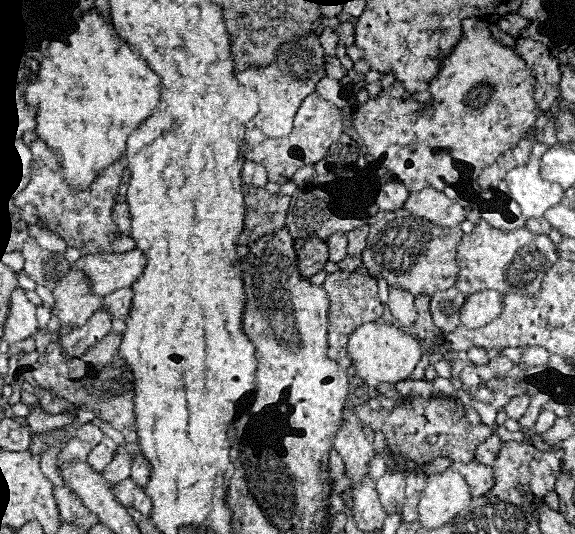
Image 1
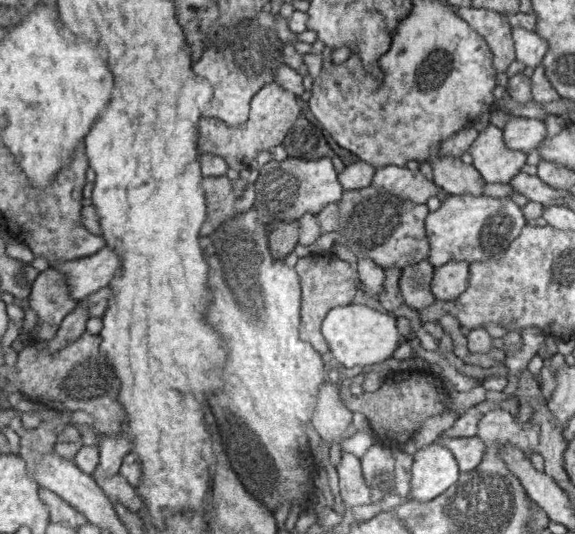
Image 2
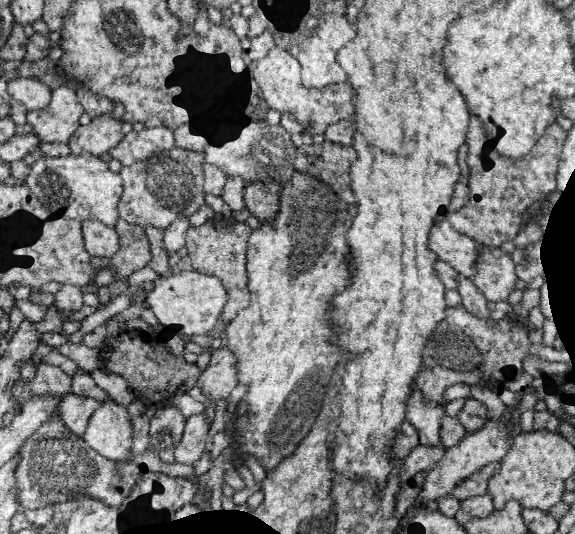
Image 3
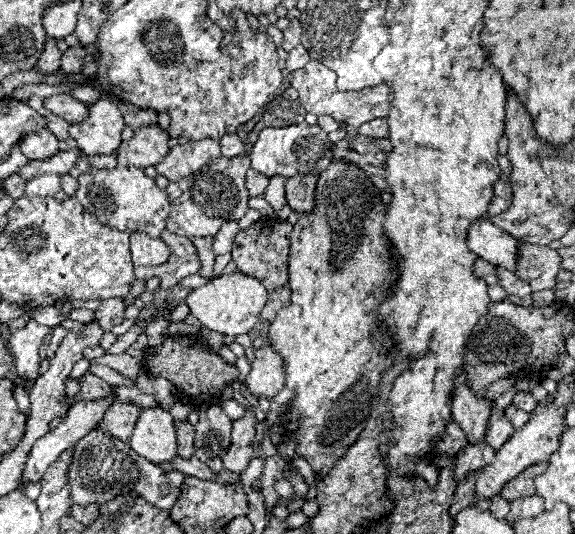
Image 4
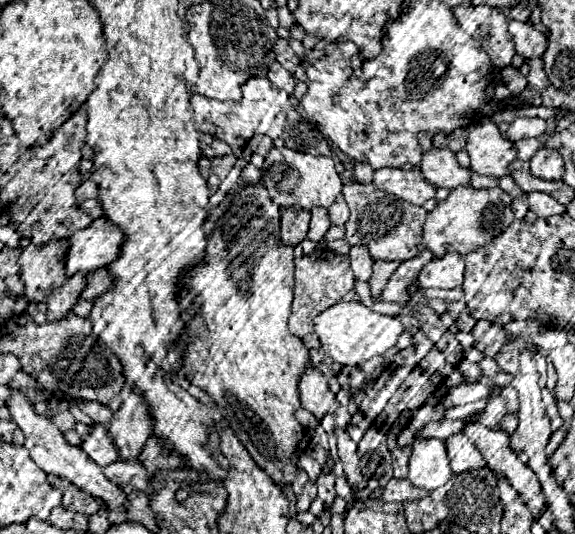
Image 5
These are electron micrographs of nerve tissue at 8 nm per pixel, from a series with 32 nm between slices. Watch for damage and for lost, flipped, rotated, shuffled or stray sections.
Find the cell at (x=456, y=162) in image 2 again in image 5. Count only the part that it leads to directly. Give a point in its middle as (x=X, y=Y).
(x=439, y=167)

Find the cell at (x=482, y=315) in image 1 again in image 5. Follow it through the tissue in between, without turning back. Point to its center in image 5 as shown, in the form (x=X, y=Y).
(x=446, y=273)

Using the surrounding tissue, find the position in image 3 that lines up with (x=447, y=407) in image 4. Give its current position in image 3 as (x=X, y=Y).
(x=399, y=403)

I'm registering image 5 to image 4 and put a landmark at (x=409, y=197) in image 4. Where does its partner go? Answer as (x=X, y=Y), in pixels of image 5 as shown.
(x=186, y=219)

